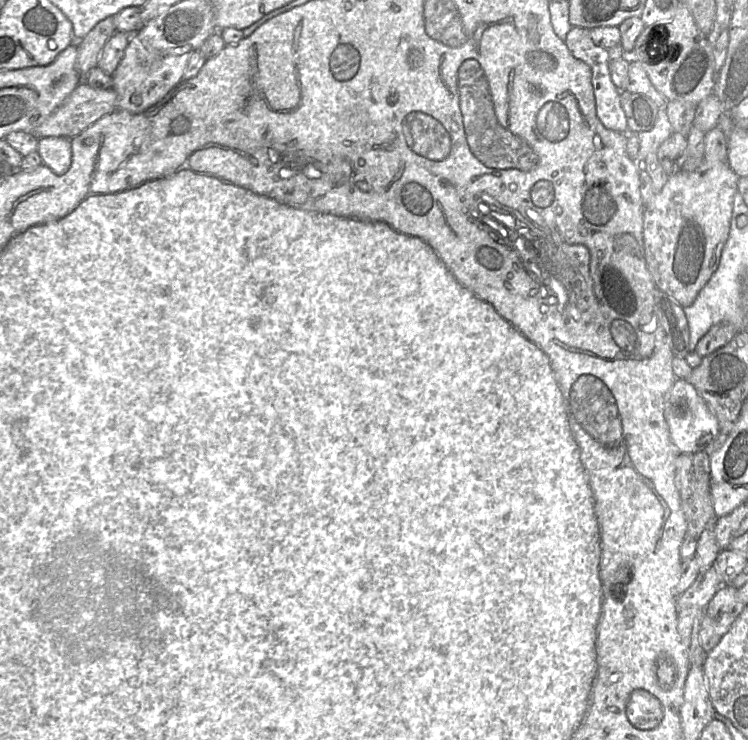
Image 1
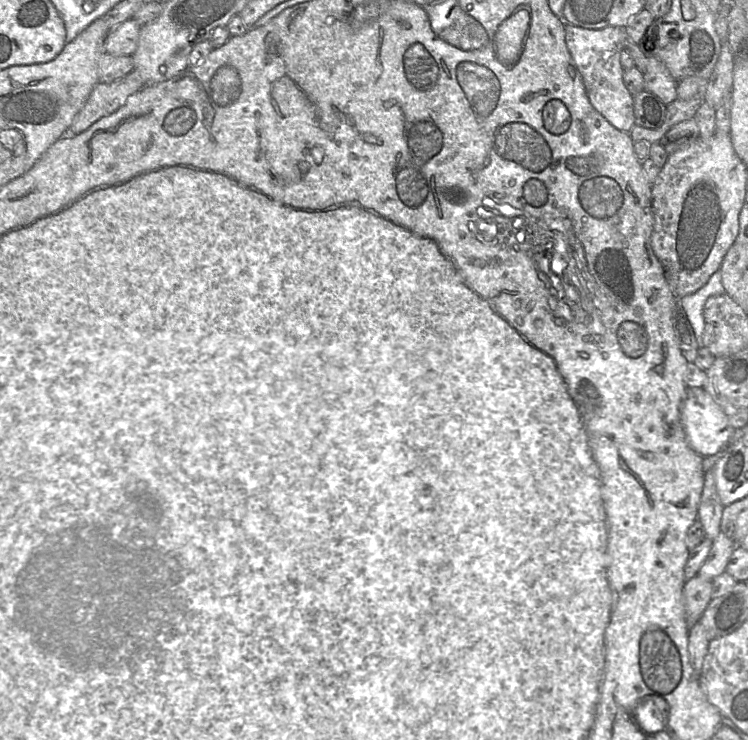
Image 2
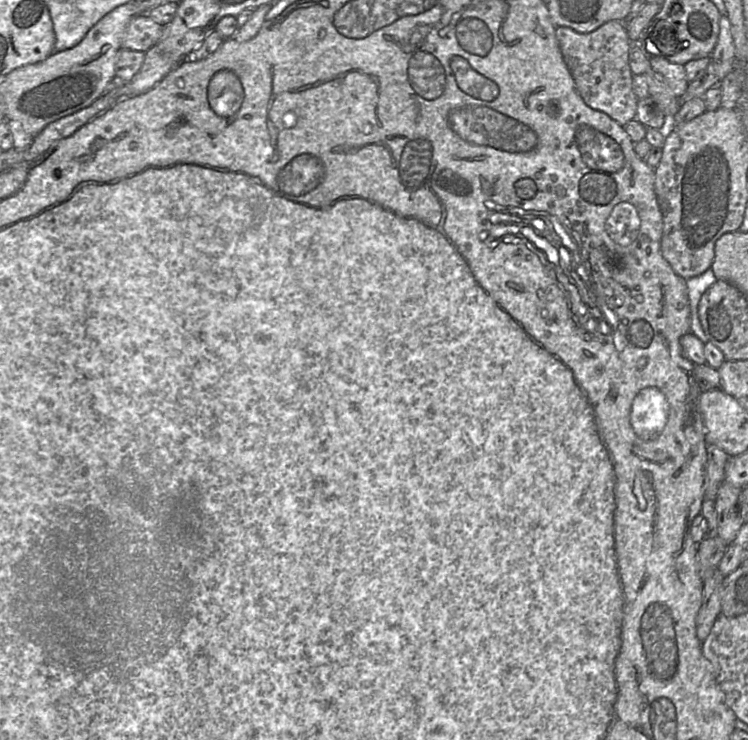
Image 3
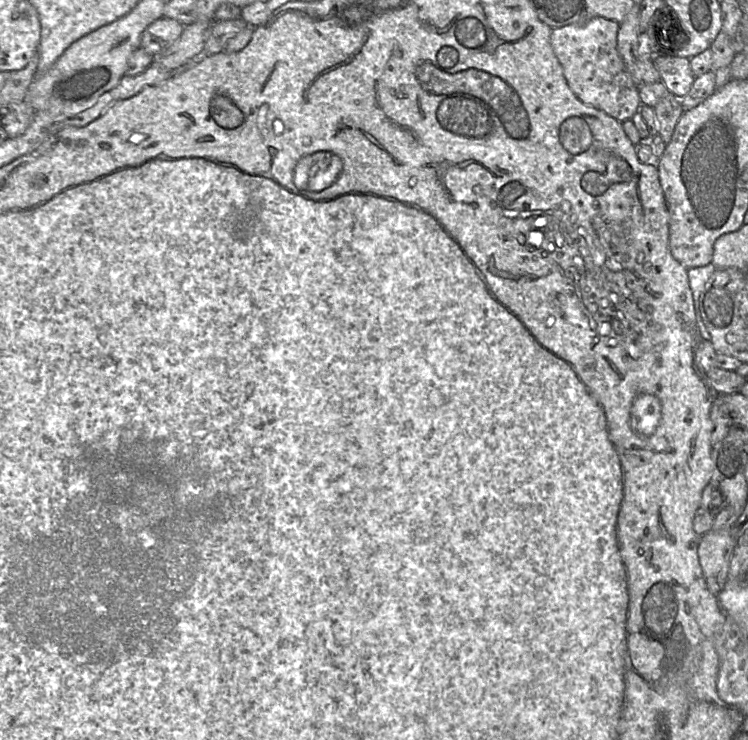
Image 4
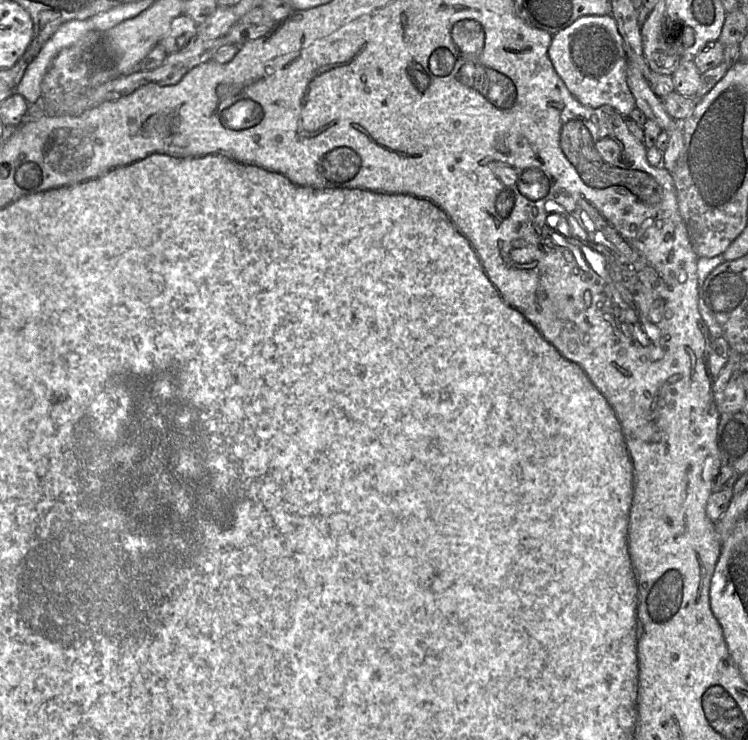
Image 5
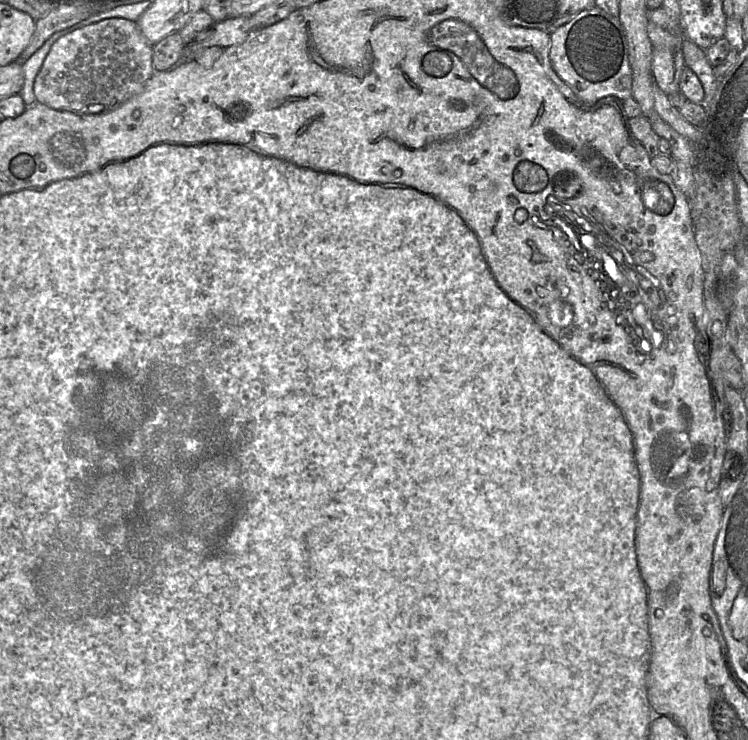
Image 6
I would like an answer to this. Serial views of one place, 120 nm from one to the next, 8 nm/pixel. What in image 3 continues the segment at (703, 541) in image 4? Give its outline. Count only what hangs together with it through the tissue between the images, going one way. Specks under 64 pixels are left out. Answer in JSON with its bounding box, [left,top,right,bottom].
[696,569,724,643]

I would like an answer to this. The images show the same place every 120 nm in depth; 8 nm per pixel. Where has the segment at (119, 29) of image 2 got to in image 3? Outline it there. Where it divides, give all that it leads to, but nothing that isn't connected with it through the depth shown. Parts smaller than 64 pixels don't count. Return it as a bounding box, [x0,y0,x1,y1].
[122,14,163,53]

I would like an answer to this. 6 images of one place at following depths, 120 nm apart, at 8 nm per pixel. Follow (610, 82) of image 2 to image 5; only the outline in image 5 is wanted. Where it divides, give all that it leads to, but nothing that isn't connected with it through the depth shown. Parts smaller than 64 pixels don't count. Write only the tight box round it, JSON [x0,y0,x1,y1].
[548,14,636,117]

